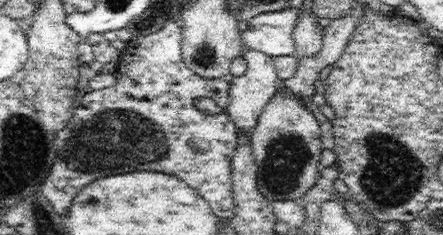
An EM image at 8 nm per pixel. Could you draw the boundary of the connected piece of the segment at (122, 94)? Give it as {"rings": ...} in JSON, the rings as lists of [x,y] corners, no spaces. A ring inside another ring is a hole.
{"rings":[[[167,22],[161,30],[139,36],[122,45],[122,53],[114,64],[117,73],[115,84],[85,93],[70,123],[57,133],[54,140],[57,154],[41,193],[61,217],[67,215],[79,190],[91,185],[93,180],[145,170],[179,176],[190,188],[195,188],[221,218],[230,219],[235,214],[232,160],[237,145],[237,132],[234,122],[226,113],[230,84],[224,78],[203,78],[187,68],[182,60],[180,44],[173,44],[177,30],[179,26],[175,22]],[[203,96],[214,100],[223,111],[213,115],[199,111],[195,107],[195,100]],[[193,138],[204,140],[205,148],[193,149],[189,144]]]}

